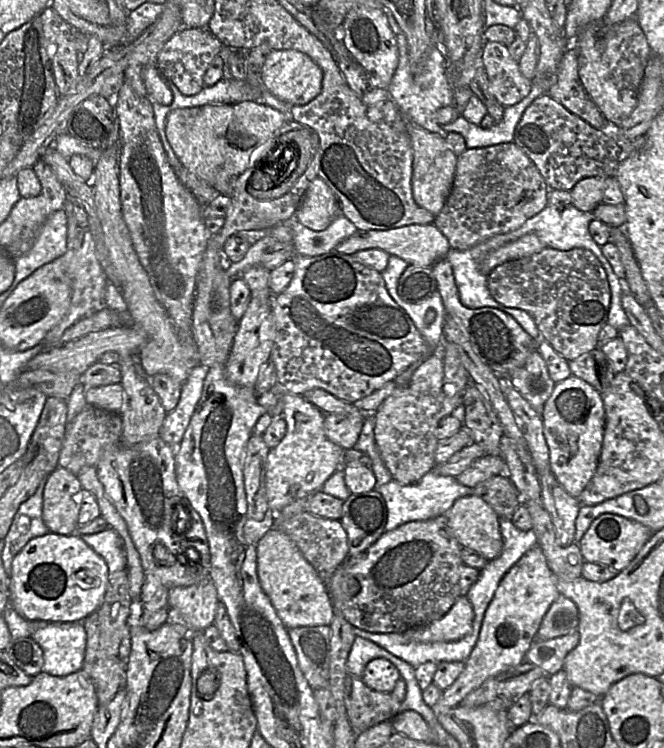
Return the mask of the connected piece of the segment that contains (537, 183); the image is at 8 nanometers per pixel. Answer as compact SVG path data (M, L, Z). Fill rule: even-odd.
M514 142L467 149L457 158L451 192L433 224L447 238L450 248L467 250L495 235L518 229L547 206L549 192L534 162Z

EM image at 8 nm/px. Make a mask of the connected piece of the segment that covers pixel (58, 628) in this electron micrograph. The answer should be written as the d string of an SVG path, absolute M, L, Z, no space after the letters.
M83 622L49 623L31 637L43 650L43 672L67 676L82 669L87 645Z

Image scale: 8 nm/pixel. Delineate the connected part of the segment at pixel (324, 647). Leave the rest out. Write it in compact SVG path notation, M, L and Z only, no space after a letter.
M330 626L290 628L288 635L295 649L299 667L312 690L321 716L334 723L337 710L330 690Z

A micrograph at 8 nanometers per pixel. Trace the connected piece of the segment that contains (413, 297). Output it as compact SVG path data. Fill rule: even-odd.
M408 265L398 281L400 297L411 304L427 300L437 290L431 267Z

